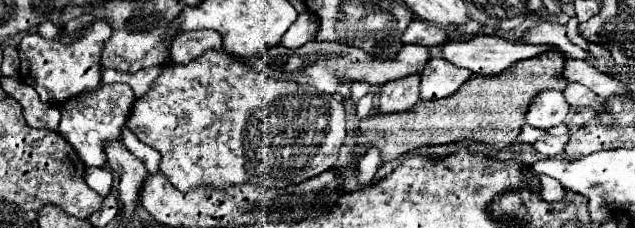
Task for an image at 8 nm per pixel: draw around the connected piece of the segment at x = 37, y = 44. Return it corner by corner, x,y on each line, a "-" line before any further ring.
93,21
81,29
79,41
61,45
59,41
47,41
37,33
27,33
19,45
21,79
37,89
43,103
61,103
69,97
93,91
101,83
101,45
109,39
109,27
105,21

